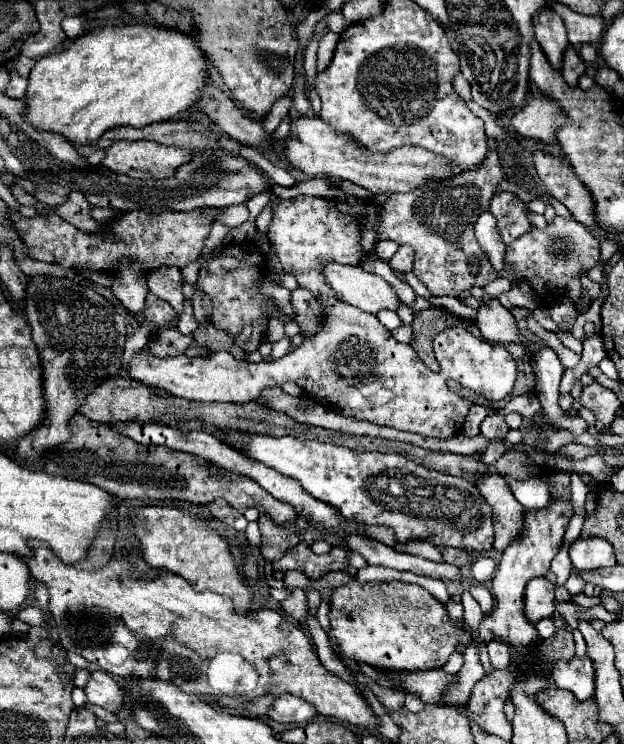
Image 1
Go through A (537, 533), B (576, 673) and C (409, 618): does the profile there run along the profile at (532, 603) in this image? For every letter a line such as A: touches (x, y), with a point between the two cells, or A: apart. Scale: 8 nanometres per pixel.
A: touches (523, 598)
B: apart
C: apart

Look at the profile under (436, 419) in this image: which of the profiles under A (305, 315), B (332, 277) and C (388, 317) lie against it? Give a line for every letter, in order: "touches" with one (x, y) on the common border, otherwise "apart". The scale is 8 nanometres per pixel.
A: touches (320, 327)
B: touches (358, 307)
C: touches (382, 323)

